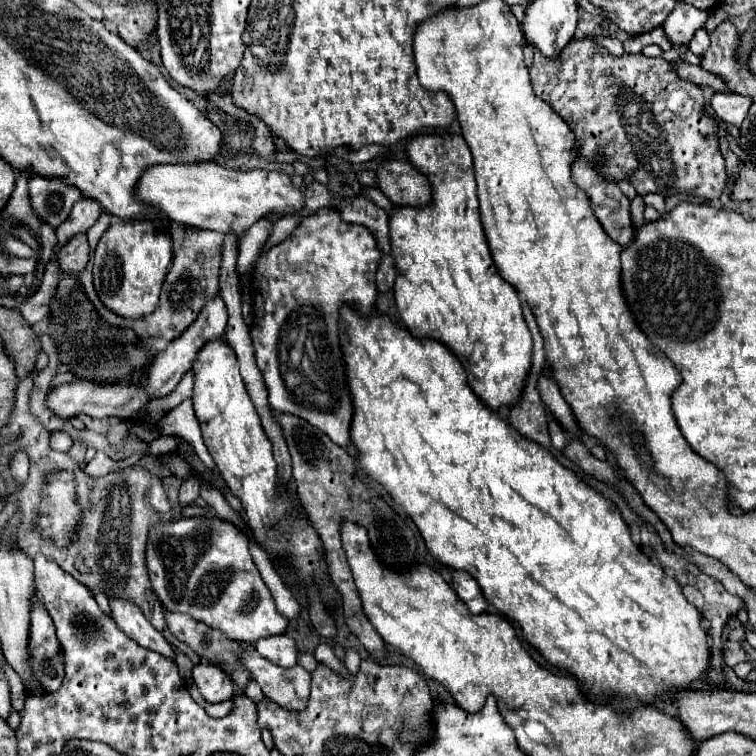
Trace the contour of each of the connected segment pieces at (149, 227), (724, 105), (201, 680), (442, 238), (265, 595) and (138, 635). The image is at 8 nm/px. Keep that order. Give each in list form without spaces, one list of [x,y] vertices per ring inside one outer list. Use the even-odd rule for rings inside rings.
[[[118,221],[108,227],[94,251],[94,289],[112,313],[126,319],[140,319],[158,305],[160,289],[172,261],[172,241],[150,221]]]
[[[714,93],[712,97],[712,109],[716,111],[716,115],[722,121],[732,123],[736,127],[740,127],[742,121],[746,119],[750,105],[752,105],[750,97],[742,97],[734,93]]]
[[[198,663],[192,671],[194,683],[208,703],[222,703],[232,699],[234,687],[222,669],[212,663]]]
[[[418,135],[408,145],[410,163],[428,175],[432,185],[432,203],[420,209],[396,207],[390,213],[392,253],[396,261],[394,297],[406,329],[416,339],[436,339],[446,345],[456,357],[464,359],[468,367],[468,383],[492,411],[500,407],[514,407],[526,387],[532,367],[532,337],[522,317],[522,307],[516,289],[508,285],[492,261],[476,195],[476,179],[472,171],[472,155],[462,135]]]
[[[214,515],[182,517],[150,525],[146,565],[152,589],[166,611],[188,613],[214,629],[222,629],[228,637],[246,643],[280,635],[288,629],[288,619],[276,609],[270,589],[252,561],[246,533],[230,521]],[[206,539],[210,539],[208,545]]]
[[[110,601],[110,607],[112,607],[112,617],[116,625],[132,641],[136,641],[144,649],[164,655],[166,659],[172,659],[172,661],[176,659],[172,645],[162,637],[162,633],[158,633],[150,625],[150,621],[146,621],[146,617],[142,617],[142,613],[138,613],[138,609],[134,609],[134,605],[126,605],[124,601]]]

